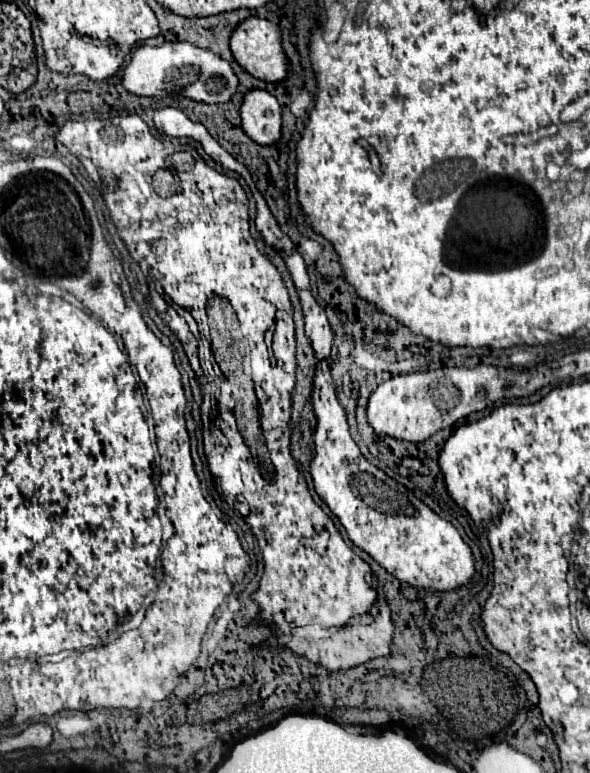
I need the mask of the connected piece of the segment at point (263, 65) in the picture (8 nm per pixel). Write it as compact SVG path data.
M249 17L243 23L239 23L239 27L231 35L231 51L237 63L257 79L263 79L267 83L277 83L287 77L289 57L285 55L285 49L281 45L281 29L271 21Z

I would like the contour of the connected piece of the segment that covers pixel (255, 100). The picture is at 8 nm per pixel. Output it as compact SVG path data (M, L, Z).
M261 89L245 95L241 105L243 131L259 145L271 145L281 139L281 105L277 99Z

